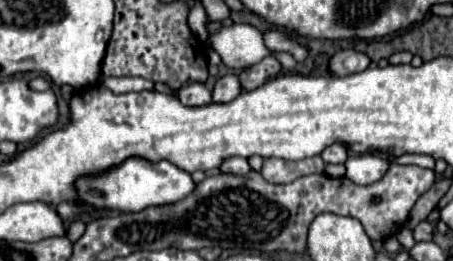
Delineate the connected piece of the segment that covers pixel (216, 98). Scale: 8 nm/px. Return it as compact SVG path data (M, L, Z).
M227 74L227 76L223 76L223 78L217 80L211 102L215 102L215 104L227 104L227 102L235 100L239 94L241 94L241 86L239 86L237 76L235 74Z

